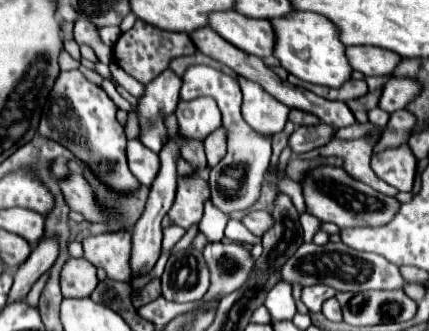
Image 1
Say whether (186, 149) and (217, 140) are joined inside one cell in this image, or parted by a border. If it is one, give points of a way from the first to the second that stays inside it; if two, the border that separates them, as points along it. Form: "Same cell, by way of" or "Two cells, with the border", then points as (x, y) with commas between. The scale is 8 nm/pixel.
Two cells, with the border (202, 141), (202, 143), (204, 144), (204, 151), (206, 154), (208, 166)

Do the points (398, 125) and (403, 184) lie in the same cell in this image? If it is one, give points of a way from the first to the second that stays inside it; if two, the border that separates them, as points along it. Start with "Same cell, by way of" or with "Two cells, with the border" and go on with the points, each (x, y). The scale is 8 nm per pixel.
Two cells, with the border (372, 157), (375, 157), (376, 153), (380, 153), (380, 151), (385, 151), (394, 147), (404, 146), (406, 143), (408, 143)

